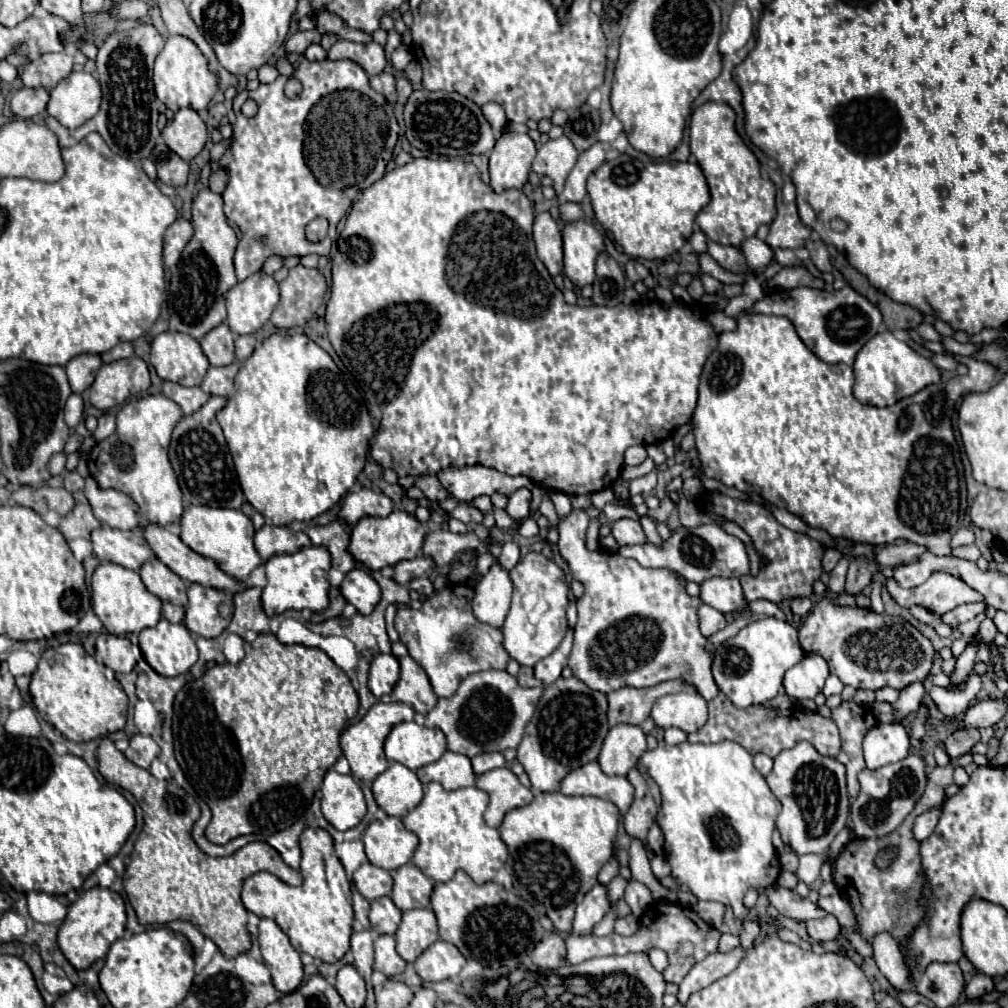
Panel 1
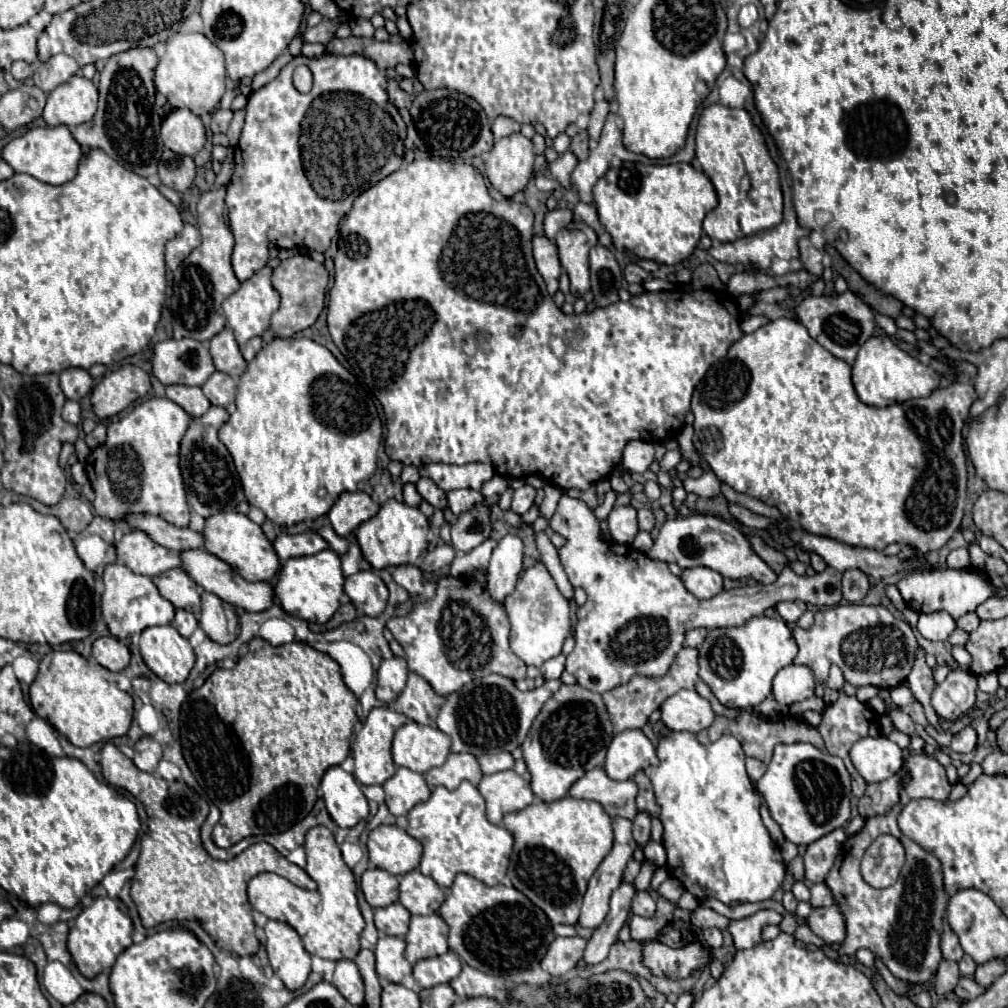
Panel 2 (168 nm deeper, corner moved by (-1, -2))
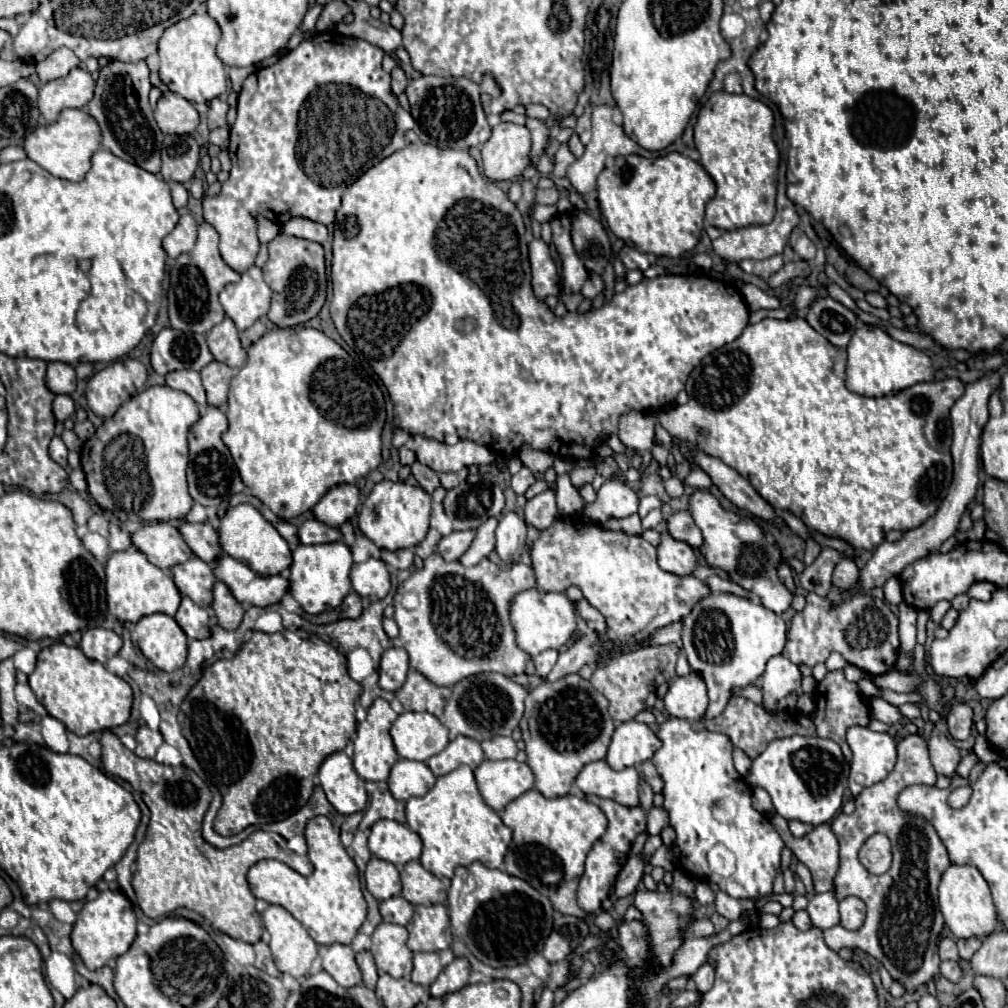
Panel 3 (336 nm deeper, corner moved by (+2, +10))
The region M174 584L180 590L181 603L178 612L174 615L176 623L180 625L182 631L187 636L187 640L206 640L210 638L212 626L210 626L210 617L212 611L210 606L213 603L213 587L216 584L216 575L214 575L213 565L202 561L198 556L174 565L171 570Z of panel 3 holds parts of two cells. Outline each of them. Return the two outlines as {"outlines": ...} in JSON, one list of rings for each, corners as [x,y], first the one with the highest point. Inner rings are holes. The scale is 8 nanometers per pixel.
{"outlines":[[[[194,555],[188,561],[174,565],[171,574],[181,596],[189,597],[196,605],[210,609],[213,603],[213,587],[217,580],[213,565]]],[[[181,596],[180,608],[174,619],[184,631],[187,640],[206,640],[212,633],[211,615],[210,609],[196,605],[189,597]]]]}

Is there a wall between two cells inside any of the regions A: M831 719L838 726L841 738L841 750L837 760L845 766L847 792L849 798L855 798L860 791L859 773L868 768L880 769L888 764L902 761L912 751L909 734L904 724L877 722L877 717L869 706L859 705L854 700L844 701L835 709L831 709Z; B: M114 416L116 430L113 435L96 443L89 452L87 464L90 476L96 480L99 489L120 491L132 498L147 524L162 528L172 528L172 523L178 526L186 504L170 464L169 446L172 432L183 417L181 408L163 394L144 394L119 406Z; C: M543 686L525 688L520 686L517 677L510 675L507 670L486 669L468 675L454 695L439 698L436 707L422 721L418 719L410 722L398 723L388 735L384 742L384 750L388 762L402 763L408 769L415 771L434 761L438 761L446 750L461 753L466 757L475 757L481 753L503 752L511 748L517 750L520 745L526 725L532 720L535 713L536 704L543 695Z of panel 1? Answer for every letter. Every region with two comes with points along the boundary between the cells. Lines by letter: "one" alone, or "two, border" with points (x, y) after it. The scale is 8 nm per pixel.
A: two, border (878, 723), (865, 734), (862, 740), (861, 747), (865, 767)
B: one
C: two, border (421, 721), (425, 726), (437, 727), (442, 731), (446, 739), (447, 749)

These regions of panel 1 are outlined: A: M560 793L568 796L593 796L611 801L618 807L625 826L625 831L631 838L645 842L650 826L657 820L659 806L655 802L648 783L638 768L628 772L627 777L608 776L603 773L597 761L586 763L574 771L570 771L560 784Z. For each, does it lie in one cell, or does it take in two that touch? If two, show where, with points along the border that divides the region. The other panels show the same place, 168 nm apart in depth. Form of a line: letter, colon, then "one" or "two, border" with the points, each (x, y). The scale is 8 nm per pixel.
A: two, border (627, 777), (634, 791), (631, 795), (632, 801), (622, 817)

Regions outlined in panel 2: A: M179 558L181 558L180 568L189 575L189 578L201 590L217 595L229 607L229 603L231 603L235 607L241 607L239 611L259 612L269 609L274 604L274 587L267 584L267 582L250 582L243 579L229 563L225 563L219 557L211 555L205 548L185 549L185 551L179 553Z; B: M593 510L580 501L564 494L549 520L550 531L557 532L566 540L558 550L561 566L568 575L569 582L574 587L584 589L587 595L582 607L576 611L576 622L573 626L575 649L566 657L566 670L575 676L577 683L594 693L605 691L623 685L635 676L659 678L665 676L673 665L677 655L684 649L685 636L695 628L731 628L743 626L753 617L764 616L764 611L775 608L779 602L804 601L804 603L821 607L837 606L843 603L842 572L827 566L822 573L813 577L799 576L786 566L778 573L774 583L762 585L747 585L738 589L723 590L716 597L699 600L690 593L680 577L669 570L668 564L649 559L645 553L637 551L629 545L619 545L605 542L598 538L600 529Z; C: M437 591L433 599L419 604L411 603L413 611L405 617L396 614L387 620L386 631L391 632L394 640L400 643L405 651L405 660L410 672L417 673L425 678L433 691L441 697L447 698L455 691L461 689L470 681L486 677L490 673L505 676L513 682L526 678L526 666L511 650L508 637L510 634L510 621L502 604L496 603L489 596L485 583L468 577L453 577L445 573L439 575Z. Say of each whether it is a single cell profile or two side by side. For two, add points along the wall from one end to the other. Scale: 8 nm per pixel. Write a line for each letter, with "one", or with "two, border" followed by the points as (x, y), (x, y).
A: one
B: one
C: one

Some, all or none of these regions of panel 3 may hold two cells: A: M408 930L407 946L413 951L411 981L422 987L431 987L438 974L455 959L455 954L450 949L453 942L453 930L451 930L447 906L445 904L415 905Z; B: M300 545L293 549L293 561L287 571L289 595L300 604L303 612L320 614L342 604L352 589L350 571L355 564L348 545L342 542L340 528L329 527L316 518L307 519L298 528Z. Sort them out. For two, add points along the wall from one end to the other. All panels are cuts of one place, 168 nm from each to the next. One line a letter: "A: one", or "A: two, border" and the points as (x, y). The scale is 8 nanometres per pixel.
A: two, border (449, 948), (431, 951), (413, 953)
B: two, border (341, 541), (336, 540), (323, 544), (301, 544)

